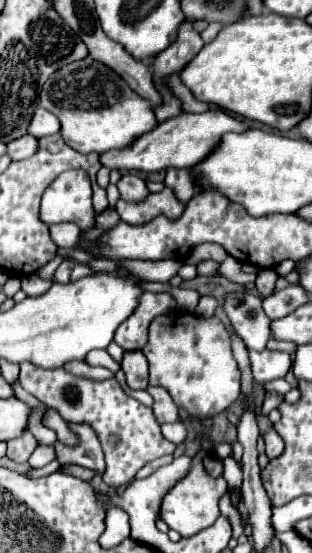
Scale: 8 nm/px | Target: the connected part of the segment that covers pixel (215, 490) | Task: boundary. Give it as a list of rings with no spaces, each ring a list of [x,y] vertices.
[[[199,451],[193,457],[191,471],[163,497],[159,517],[181,535],[195,535],[205,527],[213,525],[219,517],[219,499],[227,491],[227,483],[223,479],[223,463],[207,451]]]

